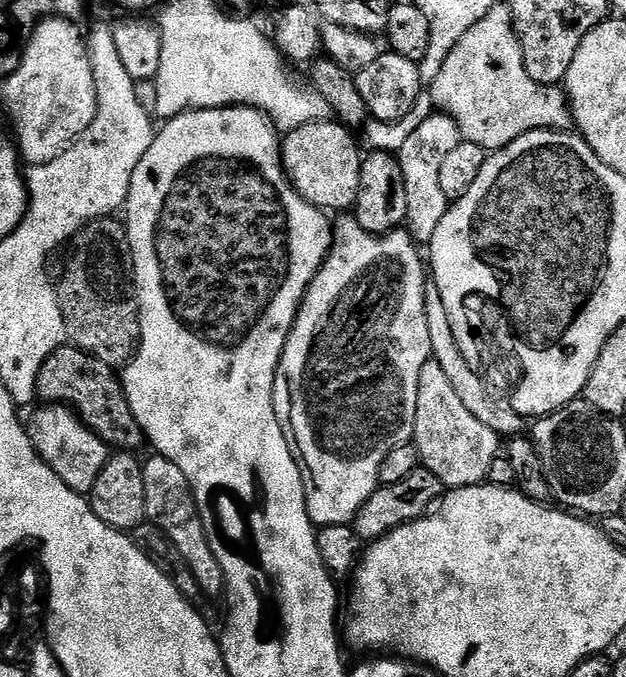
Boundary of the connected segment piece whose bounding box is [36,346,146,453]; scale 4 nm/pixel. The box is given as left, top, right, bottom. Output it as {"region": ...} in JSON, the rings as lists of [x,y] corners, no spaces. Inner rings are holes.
{"region":[[[65,346],[59,348],[54,354],[50,354],[50,358],[46,358],[36,379],[36,394],[45,405],[63,404],[71,408],[85,426],[104,439],[109,449],[135,453],[136,448],[145,447],[144,431],[138,426],[138,418],[134,418],[134,410],[130,410],[130,402],[124,393],[124,386],[117,369],[94,358],[89,352],[82,351],[81,348]]]}

